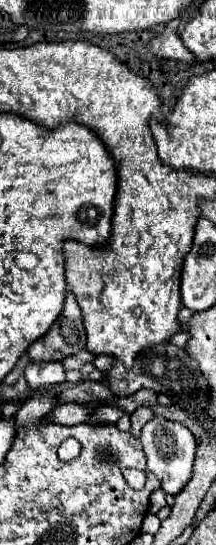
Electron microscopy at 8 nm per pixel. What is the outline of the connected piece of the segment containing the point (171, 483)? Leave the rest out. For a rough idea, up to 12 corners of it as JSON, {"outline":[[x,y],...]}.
{"outline":[[154,416],[140,433],[148,471],[176,495],[192,475],[196,439]]}

